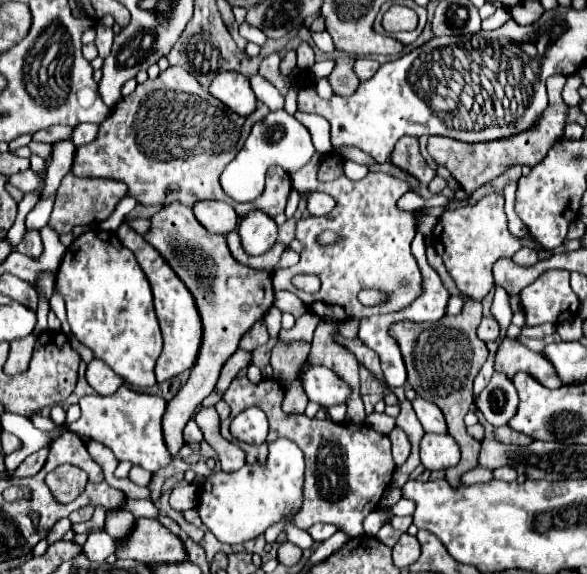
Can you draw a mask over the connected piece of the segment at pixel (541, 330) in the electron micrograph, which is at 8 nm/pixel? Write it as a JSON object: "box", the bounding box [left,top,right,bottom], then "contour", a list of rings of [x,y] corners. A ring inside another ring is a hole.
{"box":[522,323,556,339],"contour":[[[552,323],[538,325],[538,327],[522,327],[522,335],[524,337],[538,337],[538,339],[542,339],[542,337],[552,335],[554,329],[556,329],[556,325],[552,325]]]}

